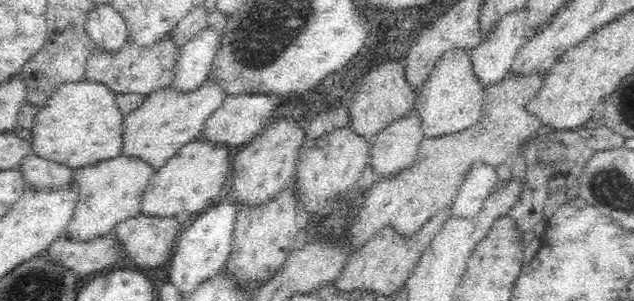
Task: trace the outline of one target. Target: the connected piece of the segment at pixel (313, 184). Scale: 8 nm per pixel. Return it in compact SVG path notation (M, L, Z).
M351 123L316 138L307 137L299 152L295 174L298 177L299 192L304 198L304 210L313 211L328 197L333 197L341 190L356 187L362 171L370 163L372 146L372 137L359 134Z

